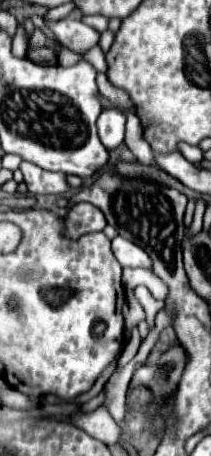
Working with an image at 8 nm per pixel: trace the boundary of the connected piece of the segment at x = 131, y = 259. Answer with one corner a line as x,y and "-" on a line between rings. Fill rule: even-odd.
115,237
111,241
111,247
113,247
113,253
115,253
117,261
123,267
145,267
145,269
151,267
149,255
139,245
127,241
125,237

